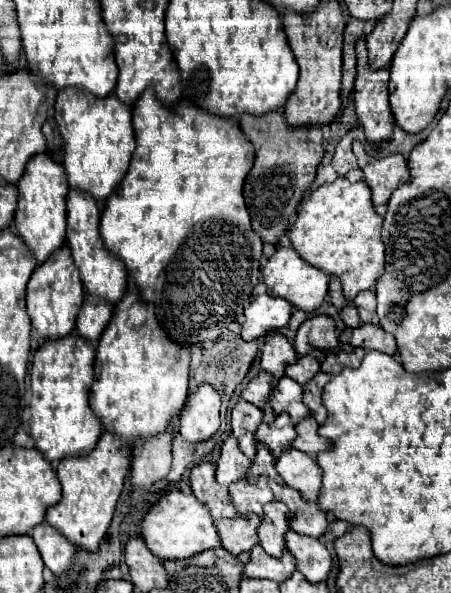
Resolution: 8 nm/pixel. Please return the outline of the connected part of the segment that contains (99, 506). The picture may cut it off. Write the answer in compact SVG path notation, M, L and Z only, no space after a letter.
M104 432L96 448L88 456L64 458L56 466L56 474L62 484L62 500L56 508L50 508L46 512L46 522L74 546L80 546L88 552L98 552L98 546L112 522L112 514L122 492L126 472L130 468L130 460L132 448L128 448L128 444L120 444L120 440L112 436L112 432Z

